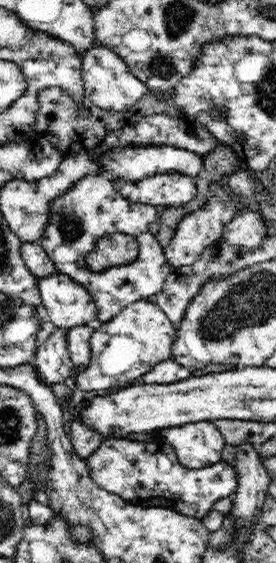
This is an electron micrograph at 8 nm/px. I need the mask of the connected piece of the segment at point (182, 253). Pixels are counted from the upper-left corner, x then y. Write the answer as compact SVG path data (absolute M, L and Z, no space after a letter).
M213 183L213 185L211 185L211 189L209 189L209 197L207 197L205 207L185 214L181 217L179 223L177 223L174 237L164 248L167 262L174 269L181 268L182 266L193 265L209 245L213 245L215 241L221 239L222 230L225 229L225 225L235 217L235 211L237 211L237 209L239 209L239 207L237 207L237 203L235 203L233 199L225 197L225 195L223 195L223 191Z

